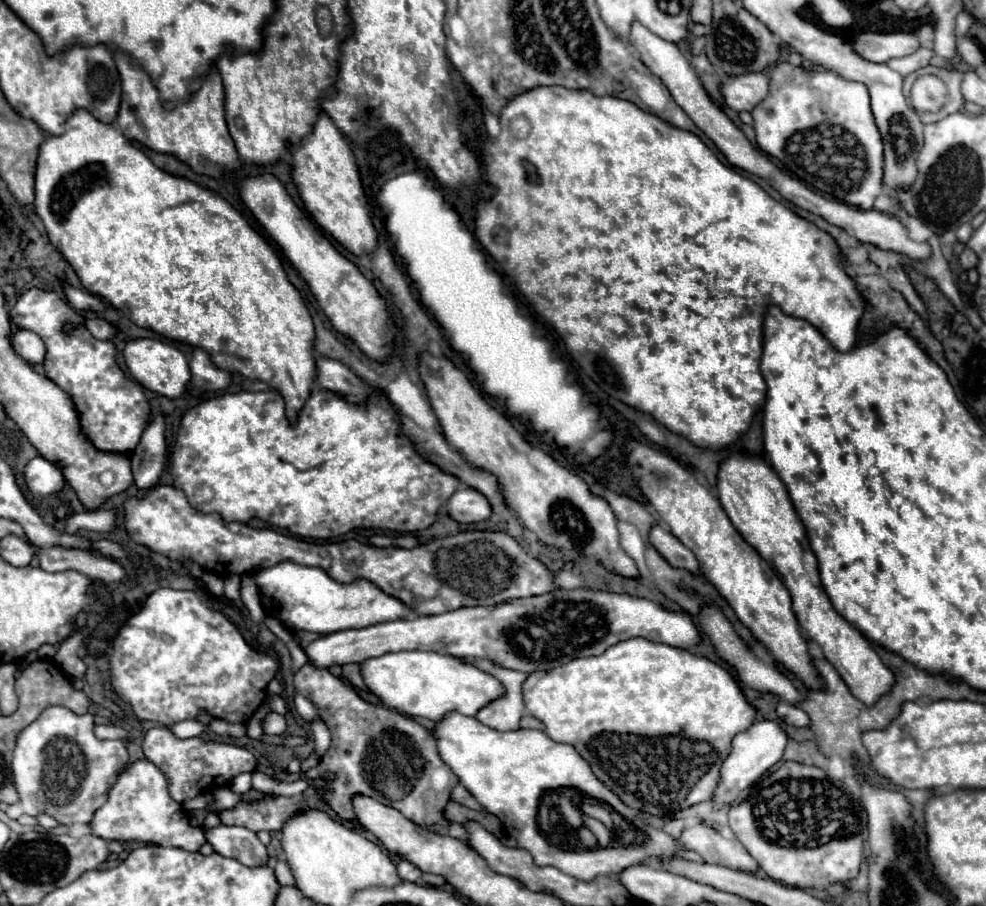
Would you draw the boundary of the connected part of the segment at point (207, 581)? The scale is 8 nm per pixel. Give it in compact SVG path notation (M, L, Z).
M205 573L201 581L203 581L203 585L207 587L207 591L209 591L211 595L223 597L223 579L221 579L221 577L217 577L217 575L213 575L213 573Z

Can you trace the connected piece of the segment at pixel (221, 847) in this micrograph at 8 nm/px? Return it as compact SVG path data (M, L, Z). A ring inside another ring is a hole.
M217 825L205 831L207 843L225 857L237 859L247 867L261 867L267 863L267 849L257 839L257 835L245 827L225 827Z

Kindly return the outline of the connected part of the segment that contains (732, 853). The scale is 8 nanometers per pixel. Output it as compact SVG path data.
M695 823L695 825L687 827L683 831L683 835L679 837L677 845L679 845L677 851L693 849L707 863L725 865L729 869L739 869L745 873L759 871L757 861L749 855L749 851L745 851L745 847L739 841L729 841L729 839L721 837L721 833L717 833L715 829L703 825L703 823Z

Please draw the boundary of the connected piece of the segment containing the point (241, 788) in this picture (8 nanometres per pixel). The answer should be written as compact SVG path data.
M241 773L241 775L237 775L237 777L231 781L229 789L235 791L235 793L239 793L239 795L251 791L251 773Z

